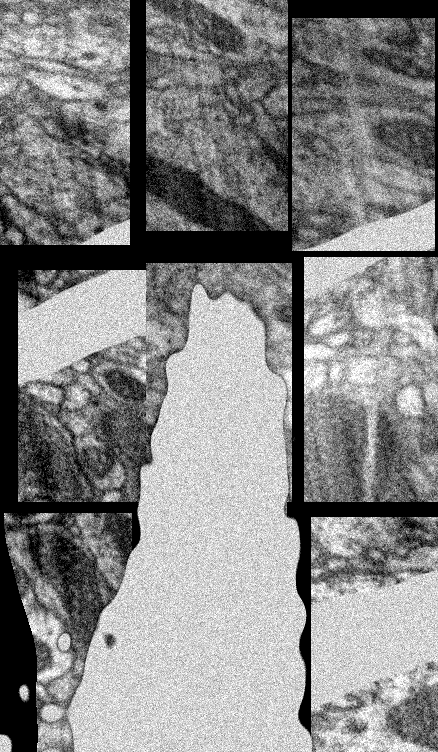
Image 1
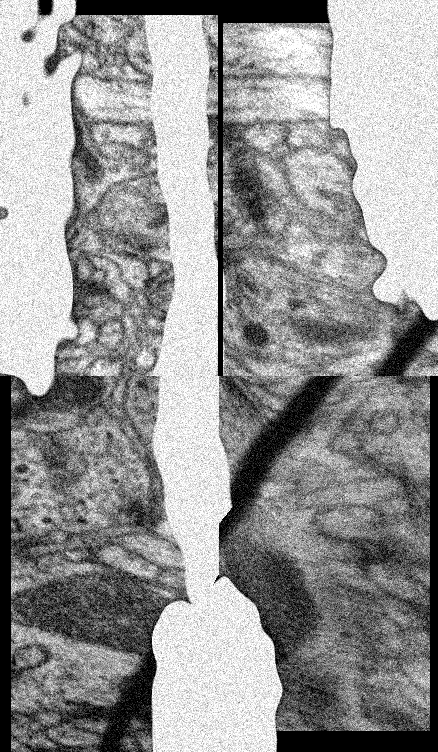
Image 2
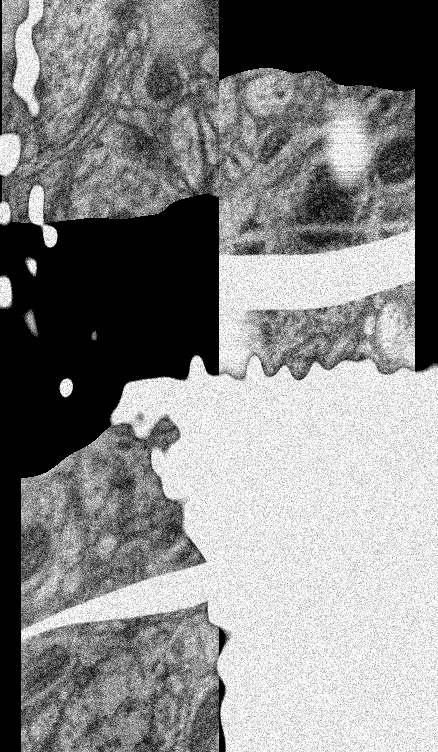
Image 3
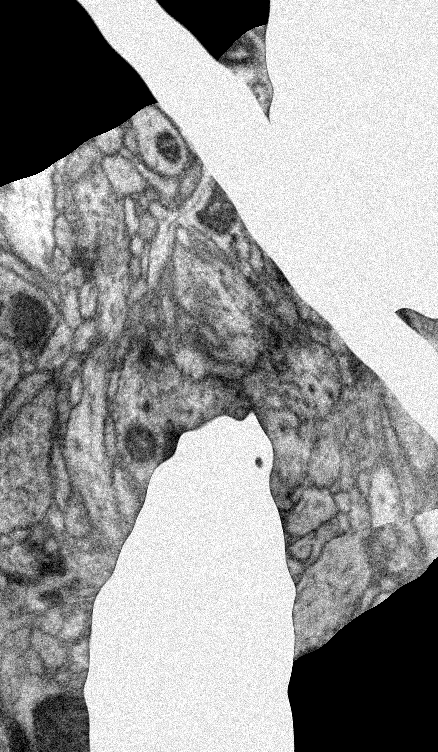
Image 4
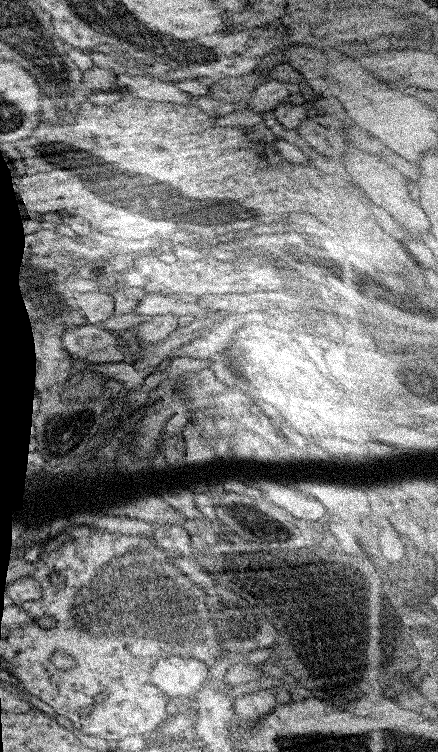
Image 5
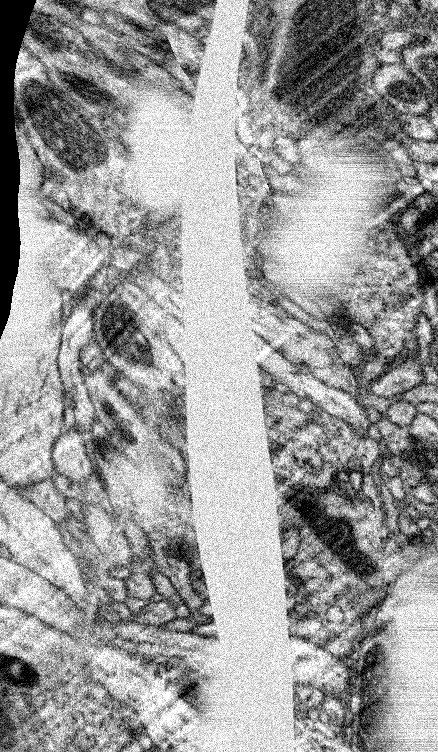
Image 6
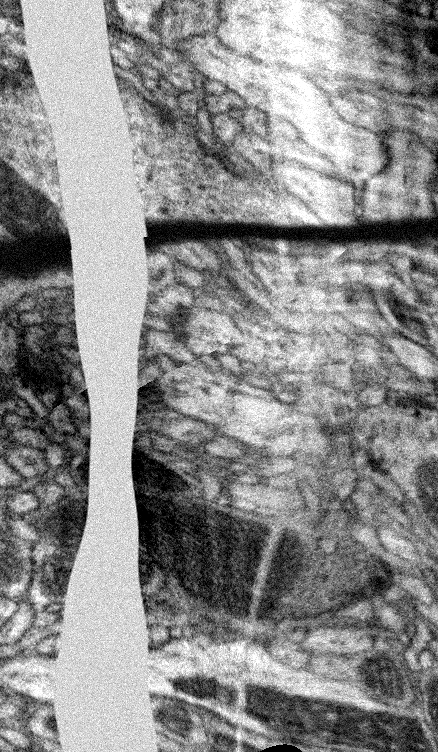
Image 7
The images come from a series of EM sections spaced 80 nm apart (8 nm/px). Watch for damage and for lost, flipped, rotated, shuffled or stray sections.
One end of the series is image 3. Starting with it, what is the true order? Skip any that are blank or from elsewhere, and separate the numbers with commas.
3, 7, 5, 1, 6, 2, 4

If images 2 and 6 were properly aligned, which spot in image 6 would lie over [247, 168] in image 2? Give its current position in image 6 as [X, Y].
[191, 587]

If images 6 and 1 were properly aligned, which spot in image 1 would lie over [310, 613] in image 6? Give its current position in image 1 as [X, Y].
[200, 121]

